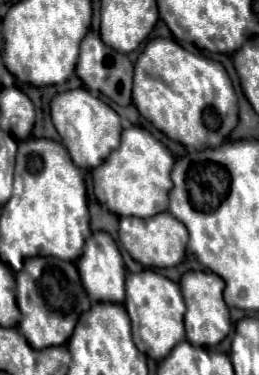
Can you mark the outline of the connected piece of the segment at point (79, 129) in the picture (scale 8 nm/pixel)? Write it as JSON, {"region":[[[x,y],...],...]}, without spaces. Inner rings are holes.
{"region":[[[76,88],[56,94],[50,104],[50,116],[72,162],[78,168],[92,170],[100,166],[114,148],[118,148],[120,132],[122,132],[120,116],[106,102],[92,96],[86,88]]]}

